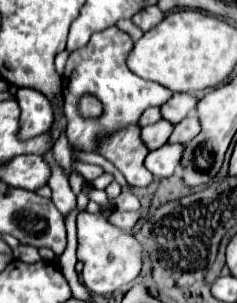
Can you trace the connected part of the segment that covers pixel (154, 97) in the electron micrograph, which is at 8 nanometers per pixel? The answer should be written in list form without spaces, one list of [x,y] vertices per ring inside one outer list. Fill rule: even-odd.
[[[108,27],[102,33],[94,33],[86,47],[70,53],[64,77],[62,77],[62,93],[64,93],[64,111],[66,111],[66,135],[72,147],[80,147],[86,153],[94,153],[94,137],[110,137],[118,129],[126,125],[138,125],[144,109],[152,105],[164,105],[172,93],[154,83],[138,77],[126,65],[126,57],[132,49],[132,39],[128,33],[118,27]],[[82,93],[96,95],[104,105],[104,115],[100,119],[84,119],[78,115],[78,99]]]

